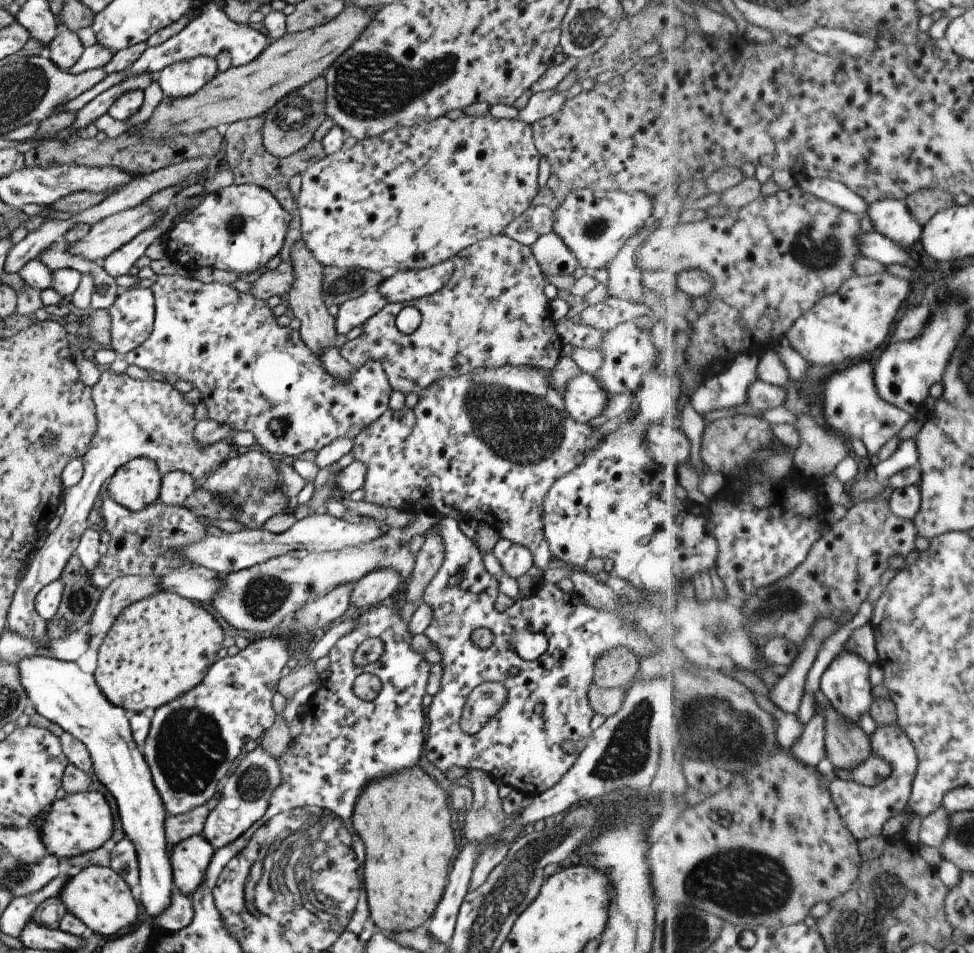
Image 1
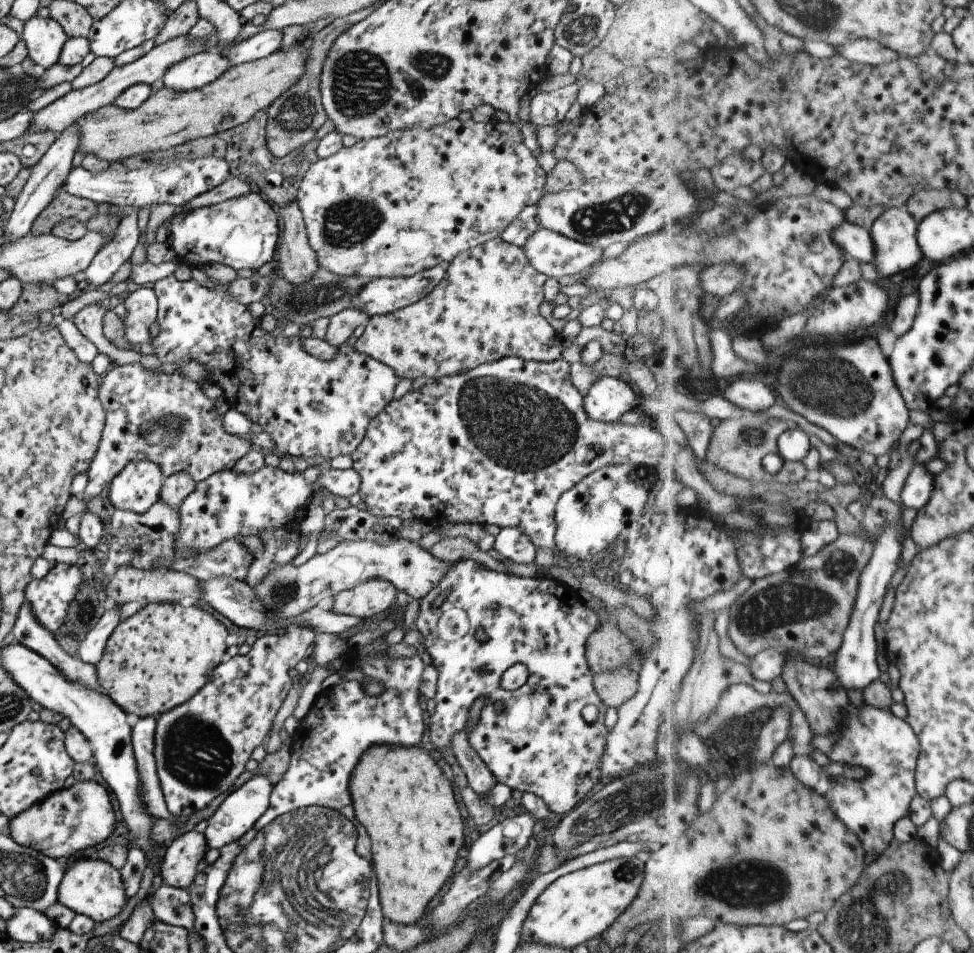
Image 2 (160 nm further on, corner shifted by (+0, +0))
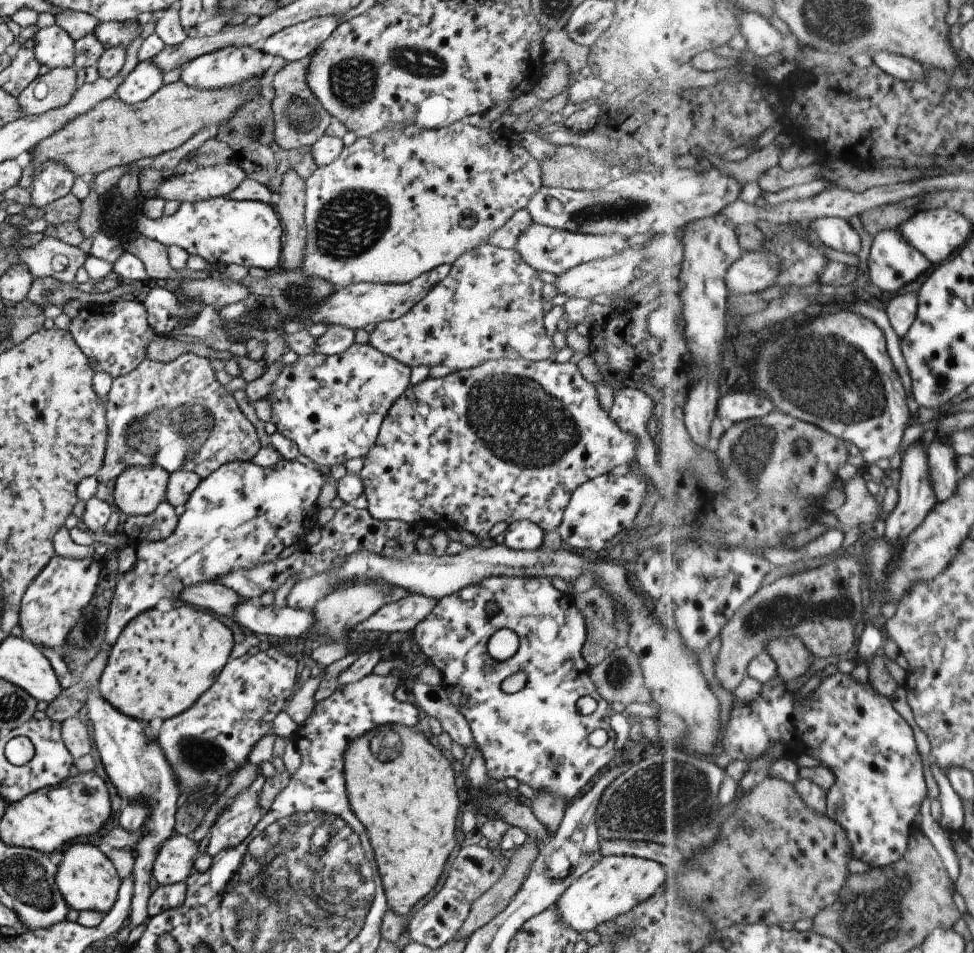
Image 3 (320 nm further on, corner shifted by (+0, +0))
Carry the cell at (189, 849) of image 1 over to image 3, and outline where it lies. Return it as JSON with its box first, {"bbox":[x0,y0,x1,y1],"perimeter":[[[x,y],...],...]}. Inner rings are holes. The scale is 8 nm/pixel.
{"bbox":[152,833,197,886],"perimeter":[[[173,833],[166,838],[152,862],[153,886],[185,882],[193,869],[197,846],[197,843],[185,835]]]}

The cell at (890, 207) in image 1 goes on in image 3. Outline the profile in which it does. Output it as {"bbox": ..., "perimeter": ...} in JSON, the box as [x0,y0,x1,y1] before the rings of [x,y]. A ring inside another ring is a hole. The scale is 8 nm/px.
{"bbox":[868,228,933,292],"perimeter":[[[899,228],[879,232],[874,238],[868,258],[868,273],[870,280],[880,290],[885,292],[899,292],[906,284],[915,282],[921,274],[928,274],[933,263],[920,251],[913,248]]]}

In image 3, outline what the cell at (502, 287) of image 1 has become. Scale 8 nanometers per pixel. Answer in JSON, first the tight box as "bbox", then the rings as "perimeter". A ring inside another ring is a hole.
{"bbox":[368,243,553,371],"perimeter":[[[481,243],[458,256],[447,276],[438,282],[409,312],[392,321],[376,324],[368,343],[377,351],[406,364],[409,368],[424,364],[429,368],[444,364],[455,371],[480,365],[486,360],[524,358],[530,361],[548,359],[553,354],[551,337],[543,329],[541,287],[538,272],[513,249],[502,249]]]}

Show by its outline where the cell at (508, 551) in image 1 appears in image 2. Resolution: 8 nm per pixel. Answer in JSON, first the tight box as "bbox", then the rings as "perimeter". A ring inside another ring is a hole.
{"bbox":[492,528,536,564],"perimeter":[[[502,528],[494,536],[492,548],[499,559],[511,560],[513,564],[529,564],[534,562],[536,548],[531,539],[519,529]]]}

